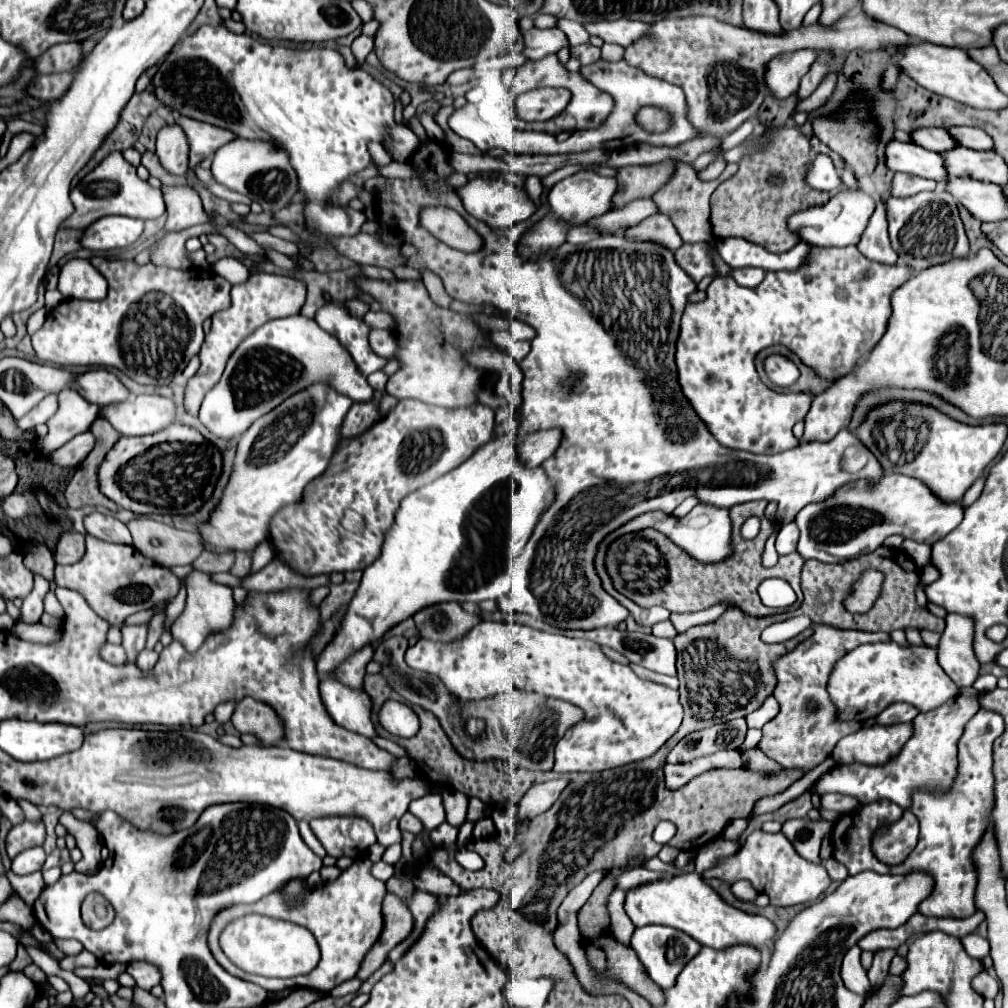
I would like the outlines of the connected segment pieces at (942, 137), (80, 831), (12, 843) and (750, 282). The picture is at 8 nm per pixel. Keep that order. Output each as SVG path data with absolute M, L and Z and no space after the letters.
M928 127L928 129L914 129L910 133L910 139L916 143L916 145L922 145L924 149L930 149L930 151L948 151L952 147L956 147L956 141L946 133L946 129L940 129L940 127Z
M72 825L72 827L74 831L70 833L76 837L78 849L82 851L82 861L76 863L76 871L92 875L100 869L100 849L102 849L100 837L92 825Z
M24 821L12 827L6 835L6 853L14 859L18 853L30 847L40 847L44 843L44 823L30 823Z
M742 267L742 269L732 271L732 277L742 287L756 287L764 279L764 269L760 269L760 267Z

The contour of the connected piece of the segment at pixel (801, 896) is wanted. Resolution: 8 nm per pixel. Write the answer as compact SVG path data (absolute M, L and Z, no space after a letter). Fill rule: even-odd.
M764 831L750 833L738 853L718 861L714 867L704 871L704 877L720 879L728 885L746 879L752 883L752 887L758 893L768 895L770 905L774 907L788 907L788 905L816 901L830 885L830 877L826 869L822 865L814 865L804 857L800 857L792 847L792 843L784 837L784 833L764 833Z

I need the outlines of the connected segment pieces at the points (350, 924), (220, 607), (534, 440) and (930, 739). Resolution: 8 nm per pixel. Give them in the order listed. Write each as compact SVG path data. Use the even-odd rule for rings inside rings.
M362 859L362 861L354 861L348 869L344 869L340 873L340 877L328 885L320 885L314 891L310 891L304 899L304 903L296 909L288 909L286 903L282 901L280 893L272 893L260 901L256 901L254 905L234 905L228 907L224 911L220 911L212 925L210 925L210 933L208 933L208 945L212 955L216 957L216 961L234 977L240 977L244 981L252 981L260 987L264 987L266 991L280 991L286 987L312 987L312 989L320 989L320 991L330 991L336 985L340 985L342 981L348 981L356 975L356 971L360 969L360 963L364 959L364 955L368 953L368 949L376 943L376 939L382 933L382 899L386 893L386 885L384 881L376 879L370 869L372 869L372 861L370 859ZM248 913L260 913L260 915L268 915L272 919L282 919L282 921L292 921L296 925L304 925L318 941L318 947L322 951L322 959L320 959L320 967L316 967L312 973L308 975L300 975L300 977L292 977L292 979L268 979L268 977L260 977L260 975L248 975L246 971L242 971L240 967L236 967L220 949L218 945L218 937L224 929L224 925L228 925L232 919L236 917L244 917Z
M196 569L186 575L184 585L188 589L188 599L186 599L183 612L172 623L172 635L190 653L194 653L194 651L198 651L198 647L204 643L204 639L210 633L220 631L220 629L224 629L224 627L228 627L232 623L232 617L234 617L234 599L232 599L232 589L230 587L214 583L208 573L202 573L202 571L196 571Z
M548 429L548 431L534 431L524 437L520 437L520 457L528 467L542 465L552 453L560 447L562 431L560 429Z
M958 695L952 697L952 701L946 701L944 705L918 713L914 719L914 733L904 745L904 749L892 757L888 763L878 765L878 769L866 769L864 763L852 763L844 767L832 767L828 773L824 773L812 787L810 793L824 795L830 791L856 795L862 805L878 801L878 799L890 799L903 808L902 815L912 813L912 791L948 791L952 787L952 781L958 773L958 741L964 733L966 723L978 713L978 697L966 697Z

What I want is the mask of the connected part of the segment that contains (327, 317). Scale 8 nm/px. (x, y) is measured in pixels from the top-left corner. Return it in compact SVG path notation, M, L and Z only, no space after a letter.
M328 303L316 313L316 323L338 337L338 341L344 345L344 349L352 355L362 375L370 375L386 365L384 357L378 357L370 345L368 345L368 333L370 327L362 319L354 319L342 303Z

